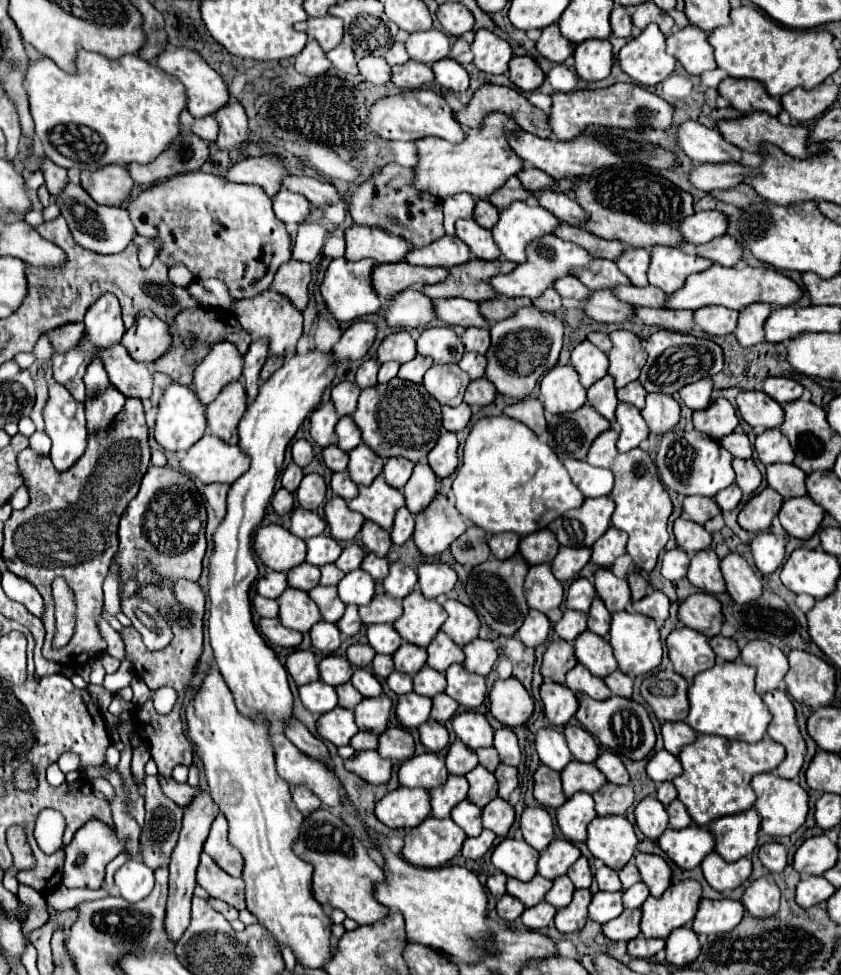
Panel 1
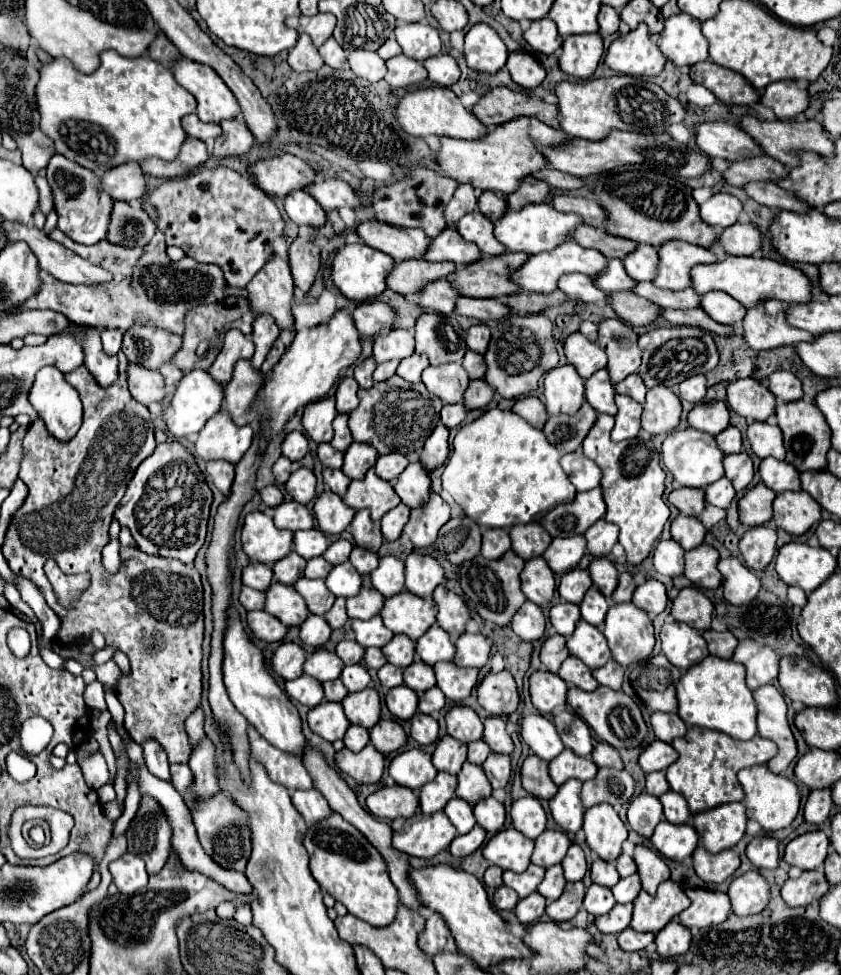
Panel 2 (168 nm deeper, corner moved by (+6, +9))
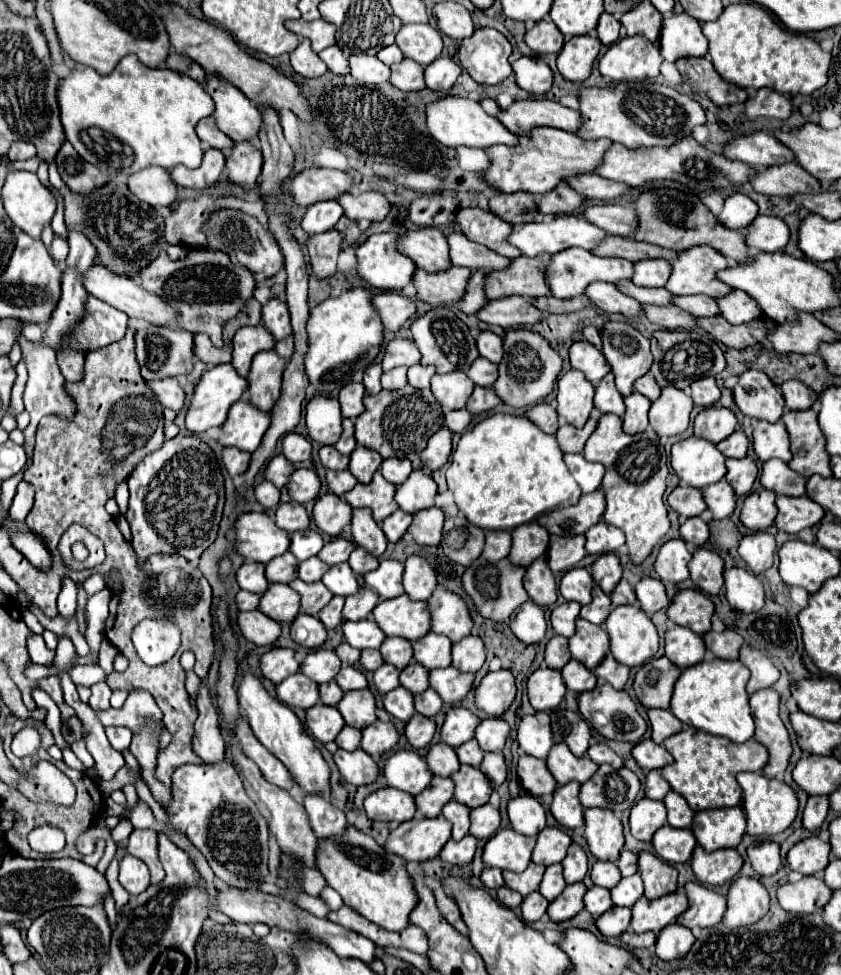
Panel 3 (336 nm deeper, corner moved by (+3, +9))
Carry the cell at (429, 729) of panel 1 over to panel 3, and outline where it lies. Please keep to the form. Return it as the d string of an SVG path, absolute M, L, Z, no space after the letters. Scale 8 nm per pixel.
M416 713L416 715L406 723L406 739L408 739L408 743L410 743L414 749L420 749L420 747L430 745L432 737L434 737L434 731L436 731L434 719L422 717L420 713Z

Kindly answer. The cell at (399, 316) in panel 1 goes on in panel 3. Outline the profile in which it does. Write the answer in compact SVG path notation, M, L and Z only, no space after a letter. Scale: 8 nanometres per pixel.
M476 271L470 275L466 293L462 297L460 303L456 303L456 307L464 313L476 313L482 305L486 305L486 295L484 295L484 273Z

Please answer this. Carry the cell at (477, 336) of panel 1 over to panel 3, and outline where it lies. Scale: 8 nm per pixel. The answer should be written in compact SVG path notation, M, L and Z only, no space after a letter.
M482 331L476 339L478 351L482 357L490 359L492 363L498 363L502 359L502 339L498 335L494 335L492 331Z

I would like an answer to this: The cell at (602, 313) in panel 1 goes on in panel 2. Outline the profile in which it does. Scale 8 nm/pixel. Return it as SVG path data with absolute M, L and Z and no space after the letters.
M611 293L609 305L629 325L651 325L659 319L661 307L635 295L635 293Z

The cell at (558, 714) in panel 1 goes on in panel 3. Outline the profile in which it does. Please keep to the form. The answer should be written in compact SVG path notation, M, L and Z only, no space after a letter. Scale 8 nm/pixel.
M540 667L528 677L528 699L536 711L556 709L566 693L560 671Z

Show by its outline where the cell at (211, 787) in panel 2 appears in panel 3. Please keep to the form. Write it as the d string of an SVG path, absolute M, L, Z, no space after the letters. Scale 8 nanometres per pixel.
M202 681L196 705L198 705L200 715L196 719L196 735L192 739L192 749L206 765L220 763L220 761L224 761L226 743L224 743L222 733L220 733L218 711L210 699L206 681Z

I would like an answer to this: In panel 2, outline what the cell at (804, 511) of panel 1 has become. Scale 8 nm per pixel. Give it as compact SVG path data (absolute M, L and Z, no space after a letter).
M785 491L773 501L773 521L789 535L803 535L819 519L819 503L805 491Z

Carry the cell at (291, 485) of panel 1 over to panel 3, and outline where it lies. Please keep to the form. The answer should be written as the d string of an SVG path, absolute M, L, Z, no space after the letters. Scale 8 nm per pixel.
M276 455L268 461L268 467L266 467L266 479L272 481L278 489L282 489L288 481L290 481L290 475L292 475L294 467L292 463L284 457L284 455Z

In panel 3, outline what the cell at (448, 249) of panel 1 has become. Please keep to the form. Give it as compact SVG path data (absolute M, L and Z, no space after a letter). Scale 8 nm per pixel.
M450 233L448 235L450 245L450 261L452 265L464 265L468 269L504 269L510 259L500 257L498 253L490 251L488 247L480 243L472 243L464 233Z

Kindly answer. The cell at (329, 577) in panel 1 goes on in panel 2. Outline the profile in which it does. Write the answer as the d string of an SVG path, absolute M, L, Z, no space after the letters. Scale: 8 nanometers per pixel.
M313 557L313 559L307 561L307 567L305 567L305 573L303 575L307 579L325 579L331 569L333 567L323 557Z

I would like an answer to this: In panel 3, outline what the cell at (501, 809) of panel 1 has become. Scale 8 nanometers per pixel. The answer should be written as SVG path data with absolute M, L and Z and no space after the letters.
M486 803L486 805L470 811L470 821L472 821L472 825L470 825L472 835L476 835L480 839L490 839L500 827L500 813L496 807Z

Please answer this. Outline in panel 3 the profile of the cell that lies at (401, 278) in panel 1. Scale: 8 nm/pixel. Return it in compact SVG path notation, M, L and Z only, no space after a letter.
M450 267L446 273L426 273L416 269L412 285L416 287L416 297L430 305L448 305L460 301L466 289L470 269Z

